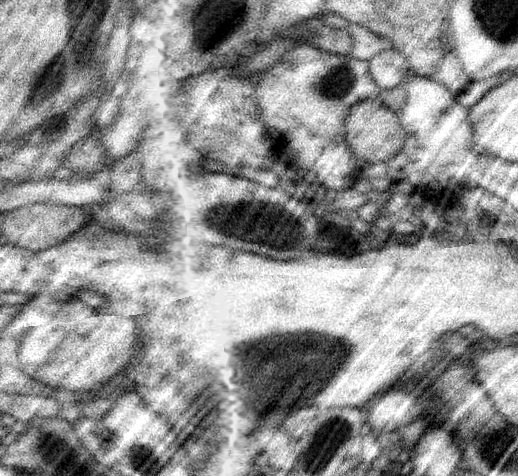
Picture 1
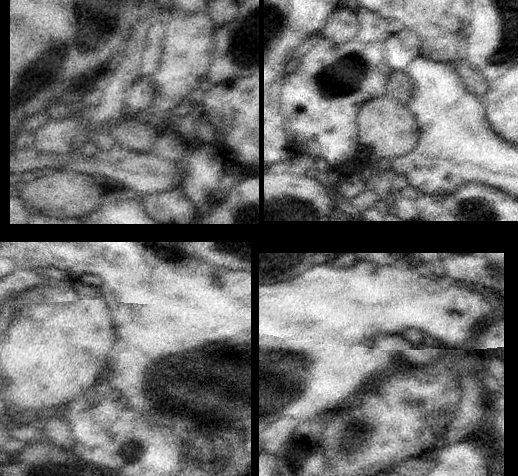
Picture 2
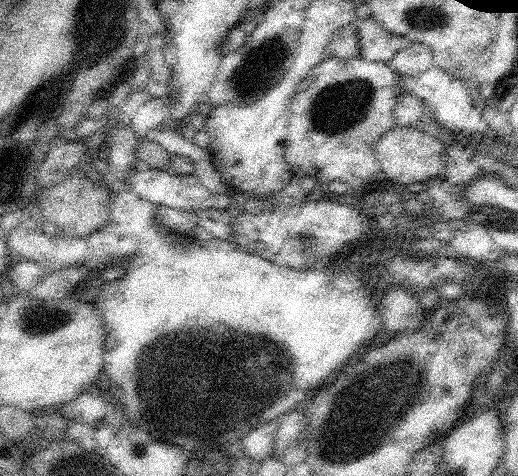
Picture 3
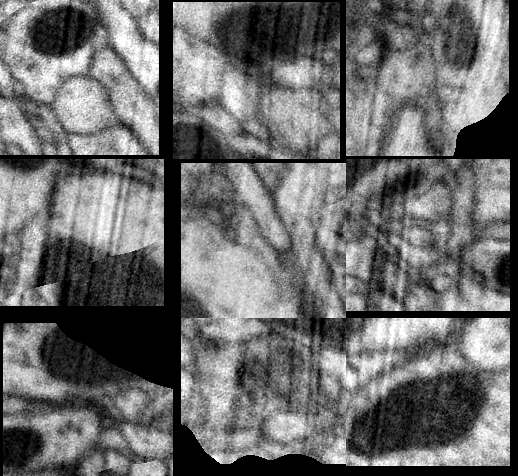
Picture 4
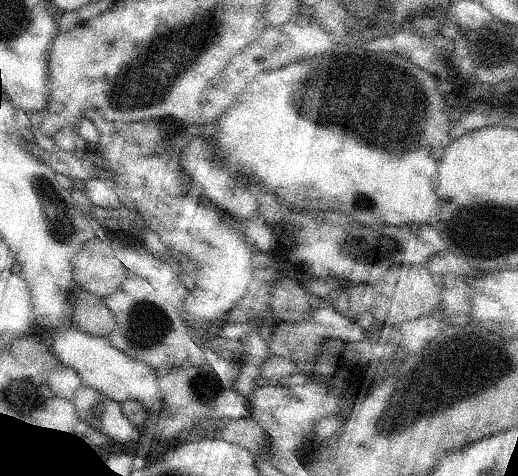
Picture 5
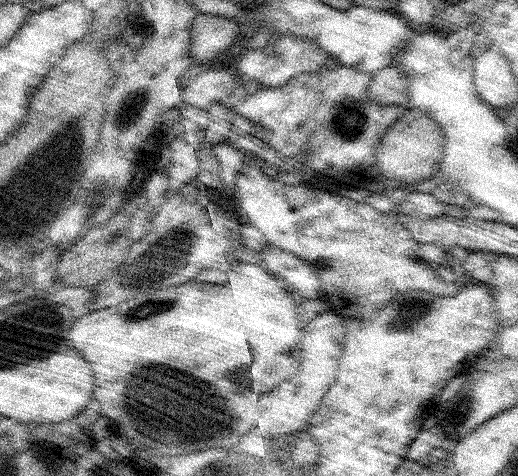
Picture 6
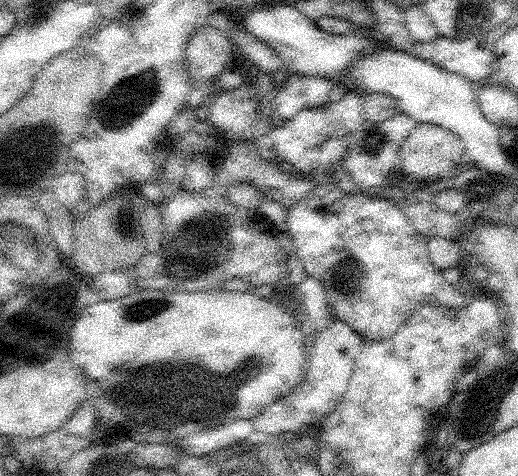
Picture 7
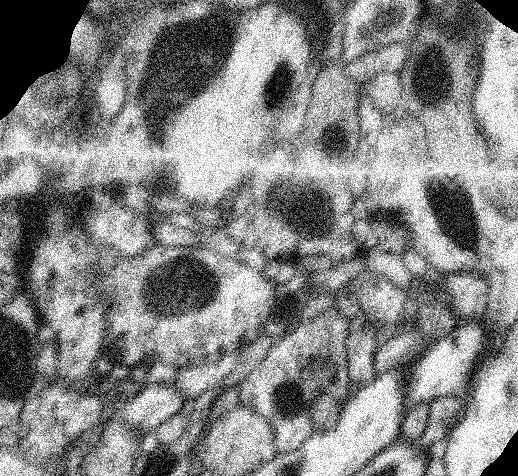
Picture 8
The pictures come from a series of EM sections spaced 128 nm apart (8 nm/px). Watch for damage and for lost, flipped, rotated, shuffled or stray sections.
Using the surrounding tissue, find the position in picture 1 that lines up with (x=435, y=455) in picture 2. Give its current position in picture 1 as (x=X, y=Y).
(x=431, y=426)

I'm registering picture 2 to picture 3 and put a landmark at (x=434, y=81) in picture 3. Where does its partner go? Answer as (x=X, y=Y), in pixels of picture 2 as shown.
(x=425, y=59)

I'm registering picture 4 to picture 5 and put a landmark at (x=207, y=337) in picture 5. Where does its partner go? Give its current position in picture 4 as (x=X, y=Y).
(x=490, y=295)

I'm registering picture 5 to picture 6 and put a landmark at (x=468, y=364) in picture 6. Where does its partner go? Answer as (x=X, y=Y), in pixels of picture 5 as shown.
(x=86, y=27)

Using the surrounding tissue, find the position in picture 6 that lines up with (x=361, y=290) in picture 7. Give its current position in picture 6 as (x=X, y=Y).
(x=345, y=284)

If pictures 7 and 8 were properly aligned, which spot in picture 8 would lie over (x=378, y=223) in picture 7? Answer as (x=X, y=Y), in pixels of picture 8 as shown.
(x=224, y=343)

